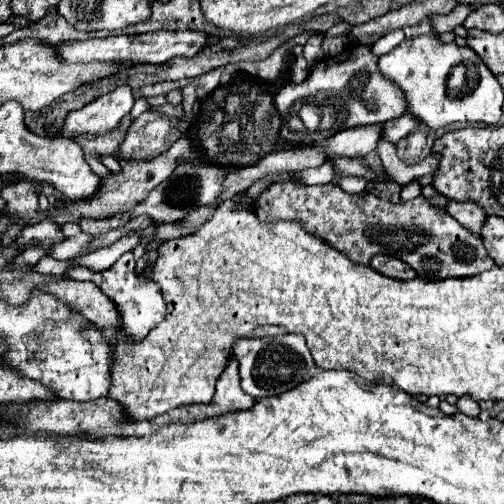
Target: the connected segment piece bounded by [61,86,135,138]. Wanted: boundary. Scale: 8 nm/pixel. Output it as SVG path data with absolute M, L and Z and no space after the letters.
M119 86L115 92L103 94L97 100L89 102L81 110L73 110L65 126L61 128L63 136L79 136L79 134L101 134L113 130L119 120L131 112L135 96L131 88Z

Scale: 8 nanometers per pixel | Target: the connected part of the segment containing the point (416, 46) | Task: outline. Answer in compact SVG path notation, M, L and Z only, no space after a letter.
M421 34L379 56L379 68L383 76L401 86L409 112L433 130L453 122L497 124L501 118L503 88L469 46L445 44L437 34Z

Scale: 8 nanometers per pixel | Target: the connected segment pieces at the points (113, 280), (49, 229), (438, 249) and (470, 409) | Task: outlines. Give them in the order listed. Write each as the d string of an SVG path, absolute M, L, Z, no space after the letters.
M133 252L123 254L111 268L103 270L103 272L93 272L85 266L73 266L65 272L67 278L71 280L91 280L95 282L99 288L103 288L103 294L109 296L109 300L115 304L117 312L119 312L119 336L127 342L141 342L151 328L155 328L167 314L167 304L163 300L161 294L161 286L153 280L143 278L137 272L137 264L133 258Z
M41 220L35 226L27 226L21 236L19 236L19 244L29 244L29 242L37 242L41 246L47 246L49 250L57 244L63 242L65 236L61 232L61 228L57 224L53 224L53 220Z
M277 182L269 186L255 202L255 214L263 224L279 220L301 222L305 230L333 248L339 248L351 262L369 266L375 254L397 256L407 262L419 278L433 282L445 278L469 278L493 268L479 234L459 226L447 212L435 212L427 200L417 196L405 204L393 204L369 192L347 194L339 186L303 186L299 182Z
M469 395L462 396L458 399L456 406L458 407L459 411L461 413L464 413L468 416L471 416L472 418L478 418L480 413L480 407L478 406L478 403L473 402Z

